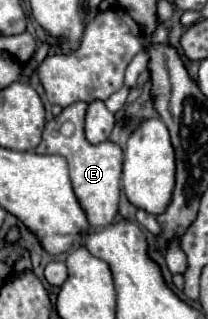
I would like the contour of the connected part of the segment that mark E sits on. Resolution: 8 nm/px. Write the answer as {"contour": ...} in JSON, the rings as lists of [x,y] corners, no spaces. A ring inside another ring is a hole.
{"contour":[[[78,101],[78,103],[72,103],[72,105],[64,107],[58,117],[54,117],[52,121],[46,123],[44,133],[42,133],[42,141],[34,151],[40,153],[40,155],[62,155],[62,157],[66,157],[72,187],[74,187],[74,195],[76,195],[80,207],[84,209],[84,213],[88,217],[88,225],[92,229],[100,229],[100,227],[110,225],[114,221],[116,213],[118,213],[122,149],[112,141],[104,141],[104,143],[98,143],[98,145],[90,145],[86,141],[84,121],[87,107],[88,103],[84,101]],[[66,121],[70,121],[74,125],[74,133],[70,137],[60,133],[60,127]]]}

